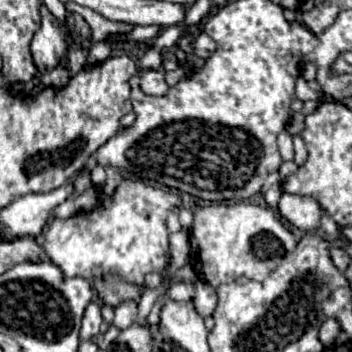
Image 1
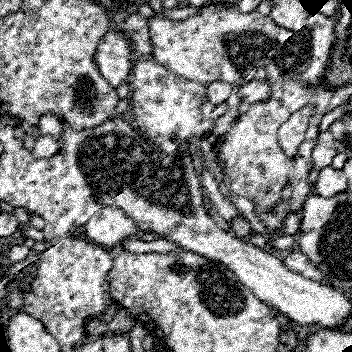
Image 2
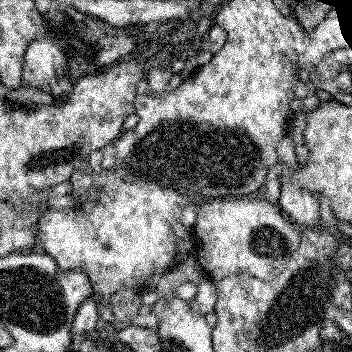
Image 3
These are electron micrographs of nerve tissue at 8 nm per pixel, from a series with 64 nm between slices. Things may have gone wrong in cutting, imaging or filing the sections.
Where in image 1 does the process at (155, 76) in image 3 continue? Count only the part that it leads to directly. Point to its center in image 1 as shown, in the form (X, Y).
(153, 84)

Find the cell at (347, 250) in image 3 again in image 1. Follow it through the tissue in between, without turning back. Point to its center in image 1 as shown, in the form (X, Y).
(341, 260)

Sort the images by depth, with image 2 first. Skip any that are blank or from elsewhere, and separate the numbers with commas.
2, 1, 3

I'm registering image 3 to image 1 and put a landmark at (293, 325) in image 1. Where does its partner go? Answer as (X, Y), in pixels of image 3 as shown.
(293, 323)

